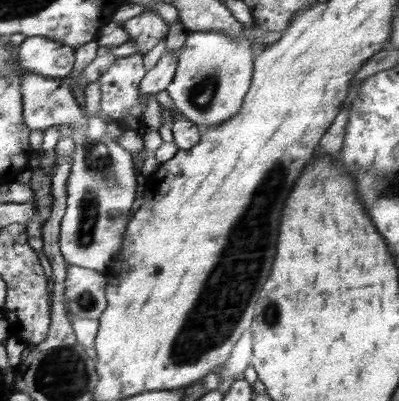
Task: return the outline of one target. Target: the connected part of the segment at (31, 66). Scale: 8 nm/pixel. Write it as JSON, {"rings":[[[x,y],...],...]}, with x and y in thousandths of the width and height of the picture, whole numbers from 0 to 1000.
{"rings":[[[103,90],[65,92],[50,117],[53,165],[115,192],[160,192],[190,162],[190,122]]]}

